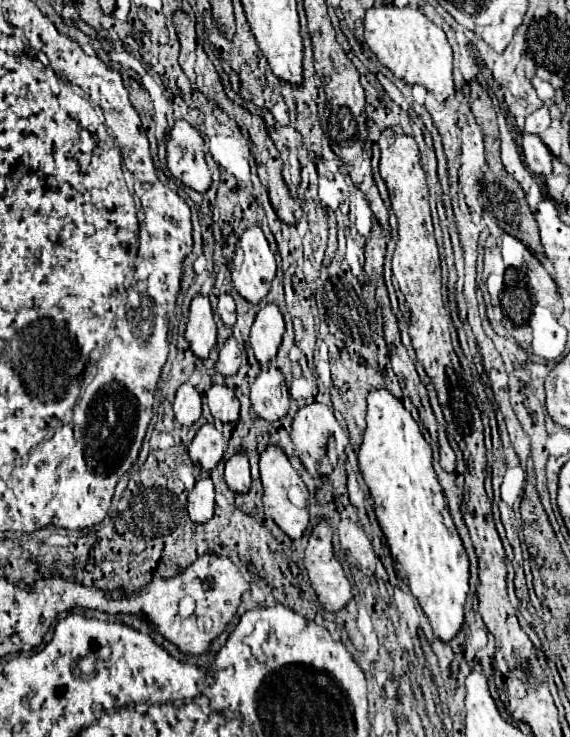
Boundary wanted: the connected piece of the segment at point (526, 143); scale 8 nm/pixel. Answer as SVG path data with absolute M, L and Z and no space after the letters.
M524 134L522 136L522 150L524 150L524 162L530 172L534 172L542 178L552 176L552 154L538 136Z

